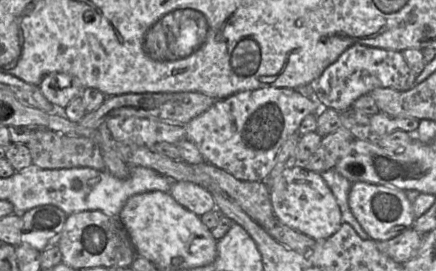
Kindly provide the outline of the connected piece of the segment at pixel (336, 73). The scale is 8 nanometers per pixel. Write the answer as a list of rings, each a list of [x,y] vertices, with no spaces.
[[[356,44],[347,48],[309,84],[313,87],[322,108],[342,112],[350,108],[357,98],[369,94],[375,88],[407,91],[415,85],[416,77],[401,52]]]

